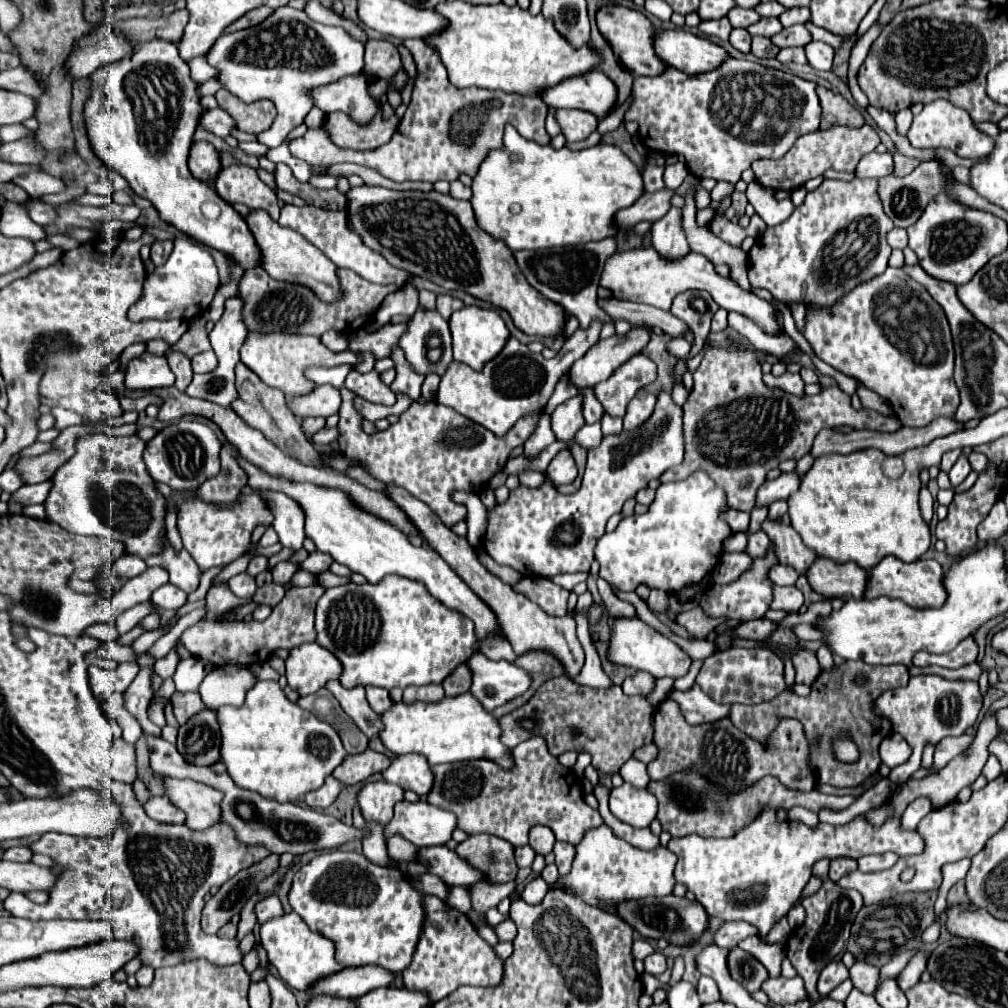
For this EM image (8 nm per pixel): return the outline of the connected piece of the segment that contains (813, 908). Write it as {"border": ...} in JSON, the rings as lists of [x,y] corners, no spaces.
{"border":[[[826,879],[816,895],[806,897],[802,901],[802,907],[806,909],[806,921],[788,937],[786,957],[790,959],[796,971],[804,971],[804,985],[806,985],[806,993],[810,995],[808,1001],[816,1003],[820,1001],[820,993],[816,991],[818,975],[830,961],[842,959],[842,955],[846,953],[852,921],[856,913],[862,909],[862,895],[854,889],[842,889],[834,881]]]}

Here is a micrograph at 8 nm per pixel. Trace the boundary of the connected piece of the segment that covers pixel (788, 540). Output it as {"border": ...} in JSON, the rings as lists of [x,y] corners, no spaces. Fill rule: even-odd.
{"border":[[[766,519],[762,523],[762,531],[768,535],[770,543],[774,543],[774,553],[778,555],[780,563],[794,567],[800,575],[804,575],[806,569],[814,563],[816,553],[802,543],[800,535],[790,525]]]}

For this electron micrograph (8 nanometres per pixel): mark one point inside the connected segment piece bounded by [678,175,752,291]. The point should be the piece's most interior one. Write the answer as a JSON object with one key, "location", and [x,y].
{"location":[700,240]}

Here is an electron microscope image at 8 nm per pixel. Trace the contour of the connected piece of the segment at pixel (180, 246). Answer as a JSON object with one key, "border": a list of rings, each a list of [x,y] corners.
{"border":[[[178,237],[174,239],[172,255],[168,257],[166,265],[156,267],[144,281],[144,295],[142,299],[130,309],[128,317],[132,321],[140,319],[192,319],[196,315],[202,315],[208,305],[214,299],[214,293],[220,285],[218,279],[218,267],[214,263],[214,257],[210,249],[202,243],[192,241],[190,237]]]}

